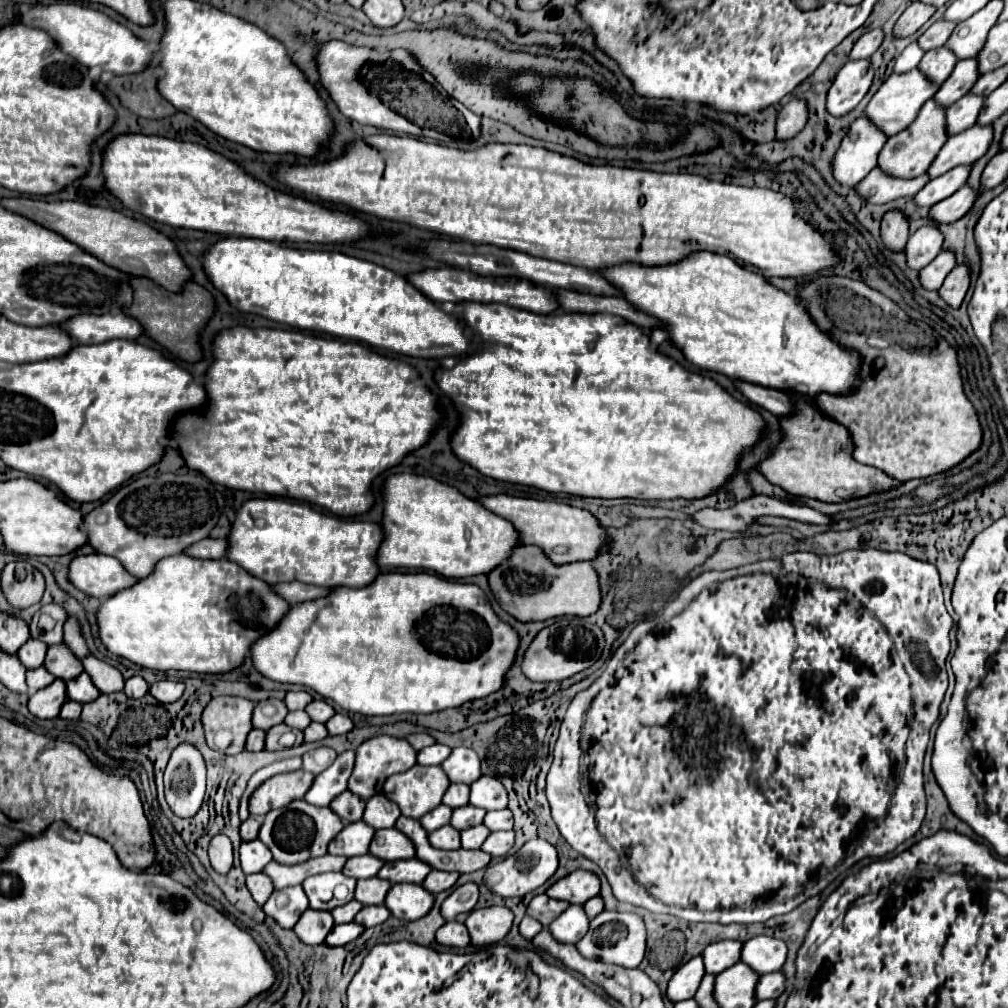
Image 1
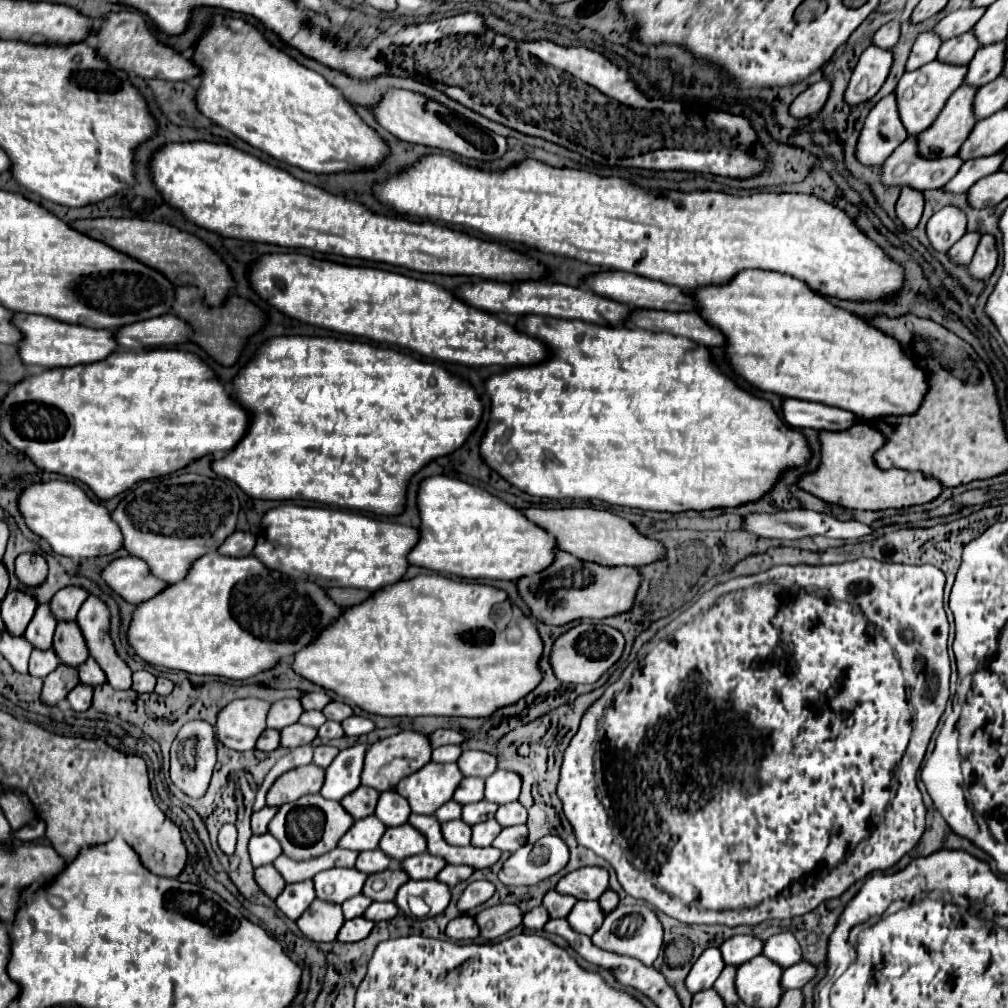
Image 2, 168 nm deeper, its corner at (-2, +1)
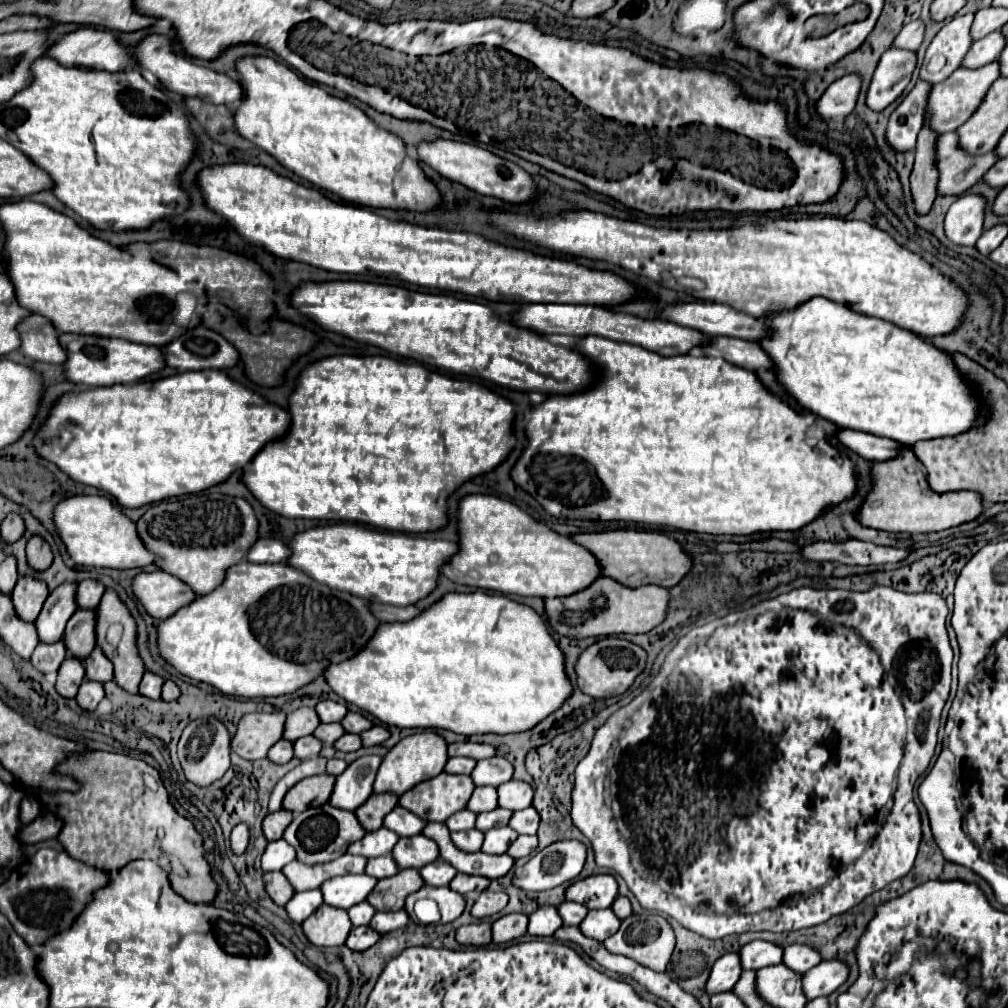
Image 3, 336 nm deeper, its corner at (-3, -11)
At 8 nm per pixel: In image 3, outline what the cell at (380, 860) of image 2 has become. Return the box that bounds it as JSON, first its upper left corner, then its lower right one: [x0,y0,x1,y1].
[366,856,398,878]

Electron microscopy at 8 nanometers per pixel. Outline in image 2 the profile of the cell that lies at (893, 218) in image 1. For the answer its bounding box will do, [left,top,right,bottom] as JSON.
[895,188,923,230]

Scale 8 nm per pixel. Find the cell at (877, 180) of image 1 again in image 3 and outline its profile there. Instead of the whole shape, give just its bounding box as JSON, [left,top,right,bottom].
[938,132,998,194]

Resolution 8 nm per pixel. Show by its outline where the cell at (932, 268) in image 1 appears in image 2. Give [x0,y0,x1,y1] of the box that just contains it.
[949,232,981,266]

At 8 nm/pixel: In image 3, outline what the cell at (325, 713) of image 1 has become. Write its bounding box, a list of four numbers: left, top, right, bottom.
[342,712,374,734]

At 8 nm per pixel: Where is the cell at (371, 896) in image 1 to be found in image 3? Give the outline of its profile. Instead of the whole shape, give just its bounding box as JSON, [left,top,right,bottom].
[368,870,424,910]

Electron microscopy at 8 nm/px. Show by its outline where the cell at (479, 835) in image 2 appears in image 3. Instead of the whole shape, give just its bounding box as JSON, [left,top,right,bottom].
[482,826,518,854]

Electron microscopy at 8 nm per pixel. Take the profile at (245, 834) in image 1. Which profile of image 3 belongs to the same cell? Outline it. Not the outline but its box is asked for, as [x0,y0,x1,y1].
[262,810,292,840]

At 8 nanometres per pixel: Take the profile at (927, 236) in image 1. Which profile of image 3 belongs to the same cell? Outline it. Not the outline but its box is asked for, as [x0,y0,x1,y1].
[946,194,986,246]

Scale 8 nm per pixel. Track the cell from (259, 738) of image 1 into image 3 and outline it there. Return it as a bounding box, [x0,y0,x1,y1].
[268,740,294,764]

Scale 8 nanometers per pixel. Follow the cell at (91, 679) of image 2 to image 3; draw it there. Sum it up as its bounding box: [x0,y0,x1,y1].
[84,646,114,682]

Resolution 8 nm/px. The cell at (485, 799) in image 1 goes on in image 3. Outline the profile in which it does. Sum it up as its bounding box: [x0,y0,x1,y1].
[498,780,534,810]

